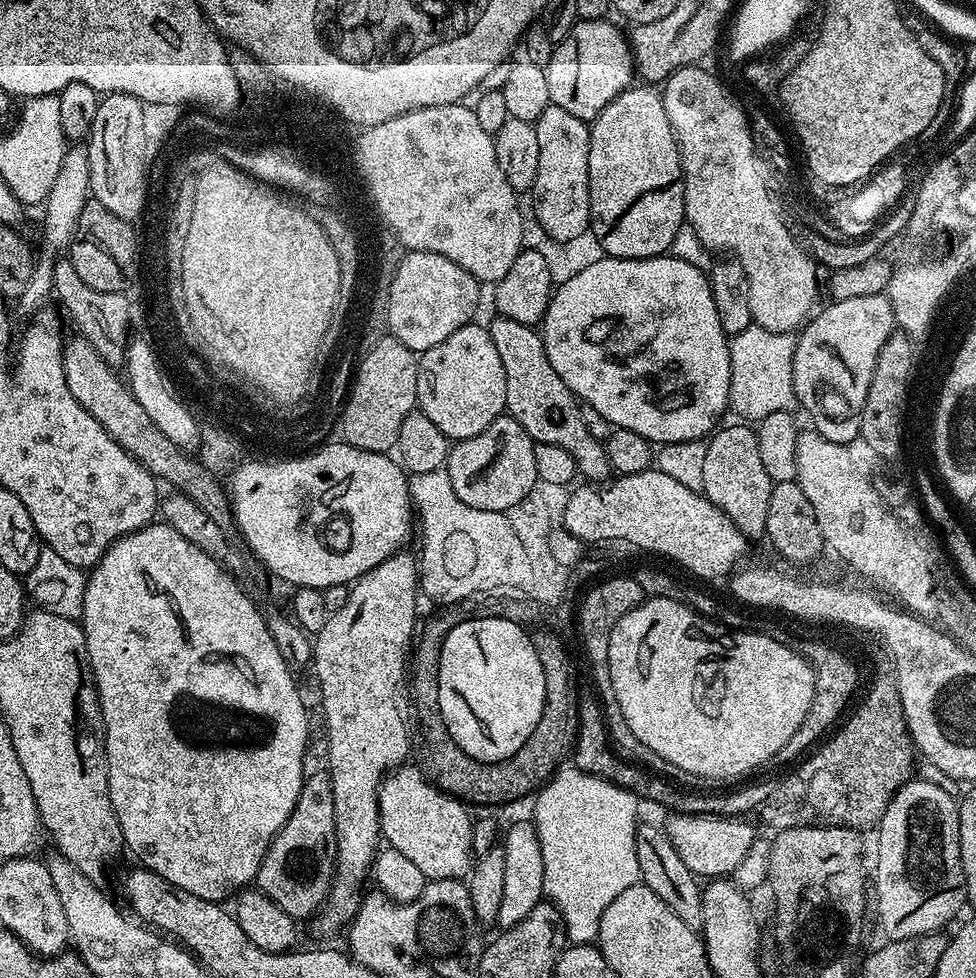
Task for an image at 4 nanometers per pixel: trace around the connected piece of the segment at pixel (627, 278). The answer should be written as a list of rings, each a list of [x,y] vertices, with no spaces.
[[[671,254],[651,256],[645,260],[619,260],[617,256],[605,255],[600,261],[593,262],[574,278],[553,291],[552,300],[548,303],[548,313],[542,321],[542,335],[546,346],[546,358],[550,358],[550,366],[558,373],[558,378],[570,386],[577,400],[594,406],[602,418],[609,420],[617,428],[634,430],[634,434],[642,434],[653,445],[684,444],[691,440],[703,441],[721,423],[720,415],[729,411],[731,398],[731,350],[730,337],[722,326],[722,318],[718,316],[718,306],[714,304],[714,294],[706,272],[696,266],[684,262]]]

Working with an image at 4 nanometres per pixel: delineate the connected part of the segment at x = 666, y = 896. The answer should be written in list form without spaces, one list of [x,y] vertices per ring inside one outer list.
[[[641,823],[636,830],[636,853],[643,884],[654,890],[654,894],[658,894],[658,898],[662,898],[662,902],[666,902],[666,906],[670,906],[670,910],[674,910],[674,914],[686,922],[686,926],[703,929],[701,881],[690,870],[690,866],[678,858],[678,850],[674,842],[670,842],[667,831],[661,825],[659,828],[656,824]]]

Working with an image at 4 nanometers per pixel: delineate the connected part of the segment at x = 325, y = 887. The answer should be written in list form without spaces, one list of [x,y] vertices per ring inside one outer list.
[[[320,770],[305,779],[290,818],[272,839],[254,884],[298,922],[325,907],[336,874],[336,815],[332,778]]]

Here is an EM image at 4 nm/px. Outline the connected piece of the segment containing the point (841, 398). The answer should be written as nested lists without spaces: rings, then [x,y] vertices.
[[[884,294],[832,300],[824,309],[822,308],[803,325],[802,331],[795,337],[793,386],[796,391],[796,403],[801,409],[804,407],[805,414],[812,419],[811,427],[820,432],[822,438],[851,445],[852,439],[855,441],[859,437],[860,415],[866,406],[866,394],[874,378],[878,354],[894,334],[896,315],[891,302]]]

